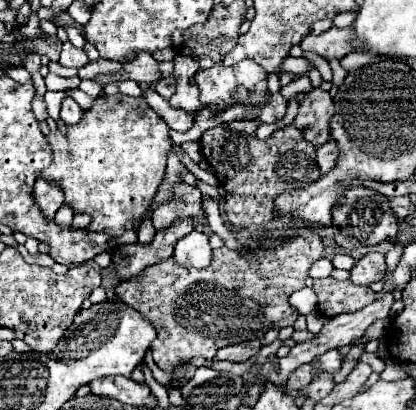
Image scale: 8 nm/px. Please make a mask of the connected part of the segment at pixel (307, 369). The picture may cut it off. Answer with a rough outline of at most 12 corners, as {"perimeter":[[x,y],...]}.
{"perimeter":[[311,364],[297,368],[287,388],[305,388],[313,380]]}

